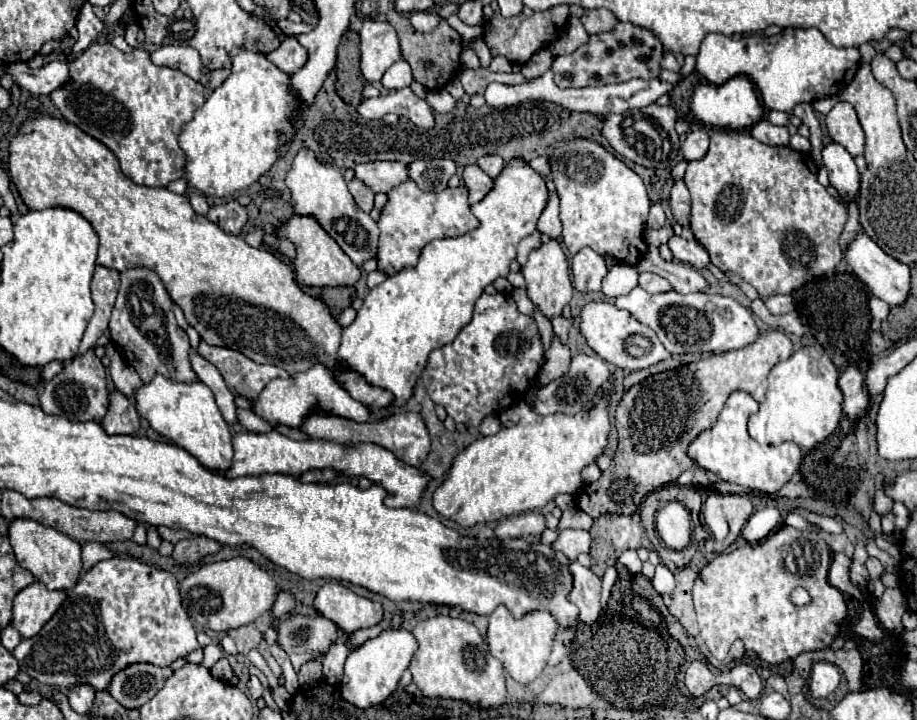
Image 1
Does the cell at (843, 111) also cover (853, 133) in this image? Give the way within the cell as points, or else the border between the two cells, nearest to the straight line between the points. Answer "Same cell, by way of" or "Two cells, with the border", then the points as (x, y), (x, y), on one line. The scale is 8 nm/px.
Same cell, by way of (850, 122)

